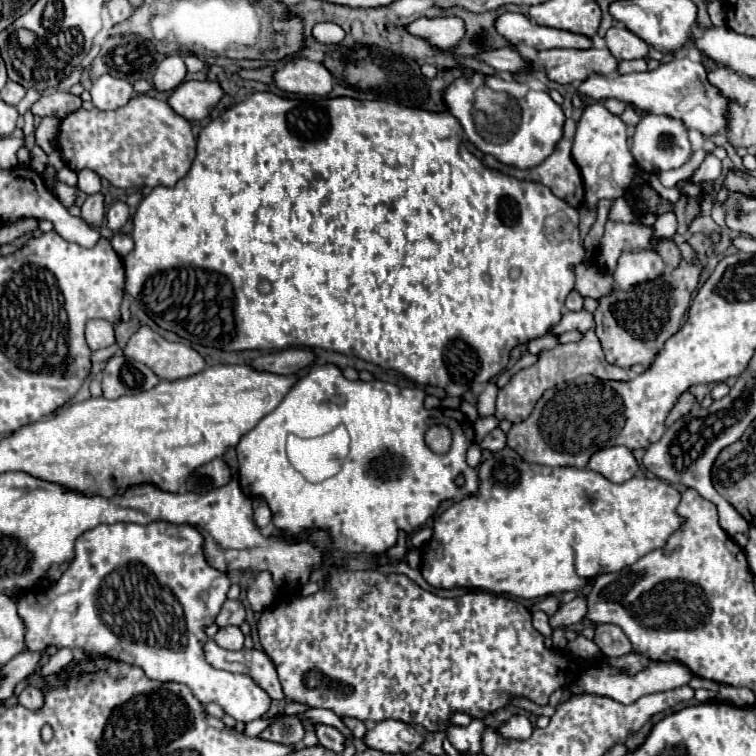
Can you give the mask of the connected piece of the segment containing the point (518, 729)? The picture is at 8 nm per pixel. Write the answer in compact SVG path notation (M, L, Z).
M513 715L511 719L507 719L505 723L501 723L497 727L497 731L501 733L503 739L515 739L515 741L525 741L531 737L533 725L527 717L523 715Z

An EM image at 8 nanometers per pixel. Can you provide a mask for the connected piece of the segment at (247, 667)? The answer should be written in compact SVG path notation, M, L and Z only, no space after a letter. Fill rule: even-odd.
M211 639L205 645L205 659L215 669L225 669L231 673L243 673L249 675L261 689L267 691L271 699L285 699L281 693L279 675L275 671L273 659L261 651L261 649L239 649L239 651L227 651L217 647Z

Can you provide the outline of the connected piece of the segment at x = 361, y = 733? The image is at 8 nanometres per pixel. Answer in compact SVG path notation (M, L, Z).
M343 719L343 723L351 729L353 737L357 739L363 739L367 735L367 725L363 721L357 721L357 719Z

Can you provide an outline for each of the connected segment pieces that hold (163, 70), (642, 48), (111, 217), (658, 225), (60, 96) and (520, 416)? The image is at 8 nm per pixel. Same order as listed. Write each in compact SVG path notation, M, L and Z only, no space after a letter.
M169 55L159 63L159 67L151 79L153 89L163 91L163 93L173 91L177 85L183 83L185 73L187 73L187 69L185 69L183 57L181 55Z
M613 27L605 35L607 47L615 59L647 59L649 45L625 27Z
M117 201L115 205L111 205L111 209L107 213L107 227L111 231L119 231L127 219L129 219L129 207L125 203Z
M665 213L661 217L657 217L655 225L653 225L653 235L655 237L673 237L677 229L677 221L673 213Z
M49 93L49 95L43 95L37 103L33 103L31 107L31 113L35 117L59 117L59 119L65 119L67 115L75 113L77 109L81 109L81 99L75 97L75 95L69 95L69 93Z
M587 331L581 341L567 343L567 345L557 345L549 351L543 351L539 355L537 363L533 363L531 367L525 367L519 373L515 373L511 377L511 381L503 389L499 389L497 413L495 415L499 419L509 419L511 423L521 423L531 415L535 403L541 399L541 395L547 389L551 389L551 387L555 387L563 381L571 381L575 377L581 377L581 375L593 375L597 379L613 379L613 381L627 381L629 379L627 371L623 371L621 367L611 365L611 363L605 361L601 345L597 341L597 335L593 331Z

